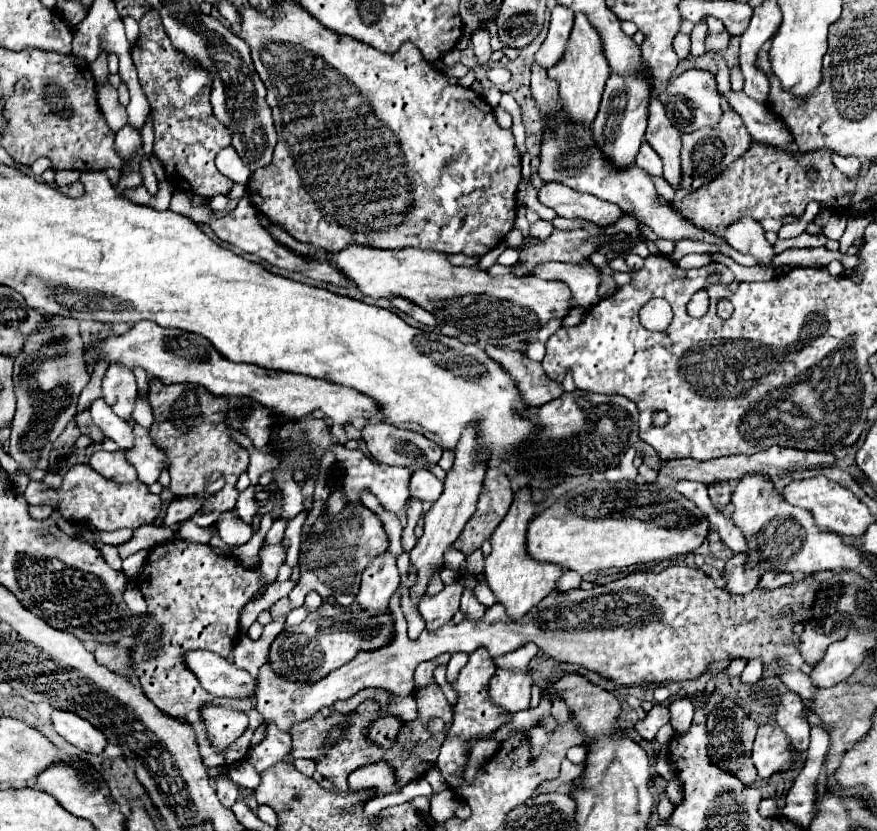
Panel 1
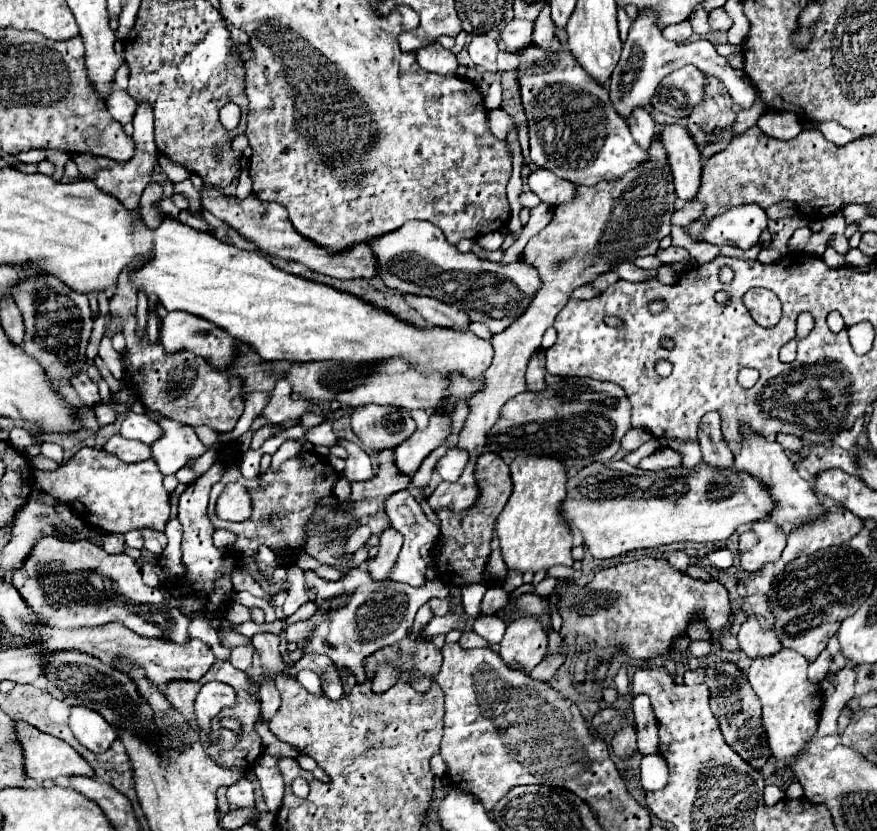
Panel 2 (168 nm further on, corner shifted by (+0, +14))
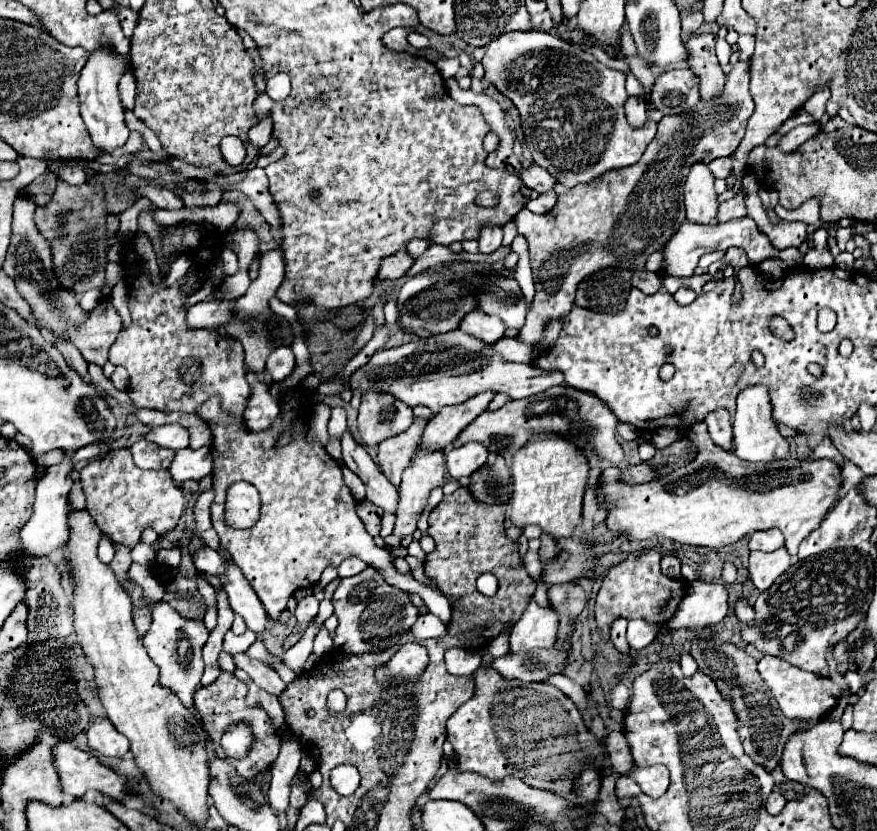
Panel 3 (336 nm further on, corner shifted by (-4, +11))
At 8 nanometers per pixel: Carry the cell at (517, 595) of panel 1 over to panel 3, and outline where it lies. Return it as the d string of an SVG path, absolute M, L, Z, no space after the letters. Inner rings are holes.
M535 435L515 453L511 473L513 473L513 493L509 497L509 519L515 527L525 529L527 525L539 525L543 533L551 535L553 541L573 537L581 523L581 503L587 483L587 457L565 443L559 435Z

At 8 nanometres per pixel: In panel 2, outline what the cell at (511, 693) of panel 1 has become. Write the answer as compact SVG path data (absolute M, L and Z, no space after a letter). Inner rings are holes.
M521 616L521 620L513 620L507 624L507 630L505 630L505 636L501 640L501 658L511 664L511 662L517 662L521 664L527 672L531 672L541 660L543 656L547 654L547 632L543 628L543 624L539 622L537 616Z

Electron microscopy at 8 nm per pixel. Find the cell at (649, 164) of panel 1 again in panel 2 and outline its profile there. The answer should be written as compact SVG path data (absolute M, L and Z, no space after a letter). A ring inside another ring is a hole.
M635 108L635 110L631 112L631 116L627 118L627 124L629 124L629 130L631 130L635 142L637 142L643 150L649 150L653 132L657 130L657 124L655 124L653 118L649 116L649 112L647 112L645 108Z

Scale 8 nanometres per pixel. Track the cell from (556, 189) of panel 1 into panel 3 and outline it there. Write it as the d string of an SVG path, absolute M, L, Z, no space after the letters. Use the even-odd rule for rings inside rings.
M531 165L529 169L525 169L521 173L521 179L523 179L525 187L533 189L539 195L553 191L555 185L557 185L557 181L553 179L553 175L549 175L549 171L543 171L543 167L537 167L537 165Z

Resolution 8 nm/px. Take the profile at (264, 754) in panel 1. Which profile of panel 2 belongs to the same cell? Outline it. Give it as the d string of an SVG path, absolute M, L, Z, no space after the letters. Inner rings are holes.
M271 676L261 678L261 682L259 682L259 696L261 696L261 714L267 720L271 720L277 714L279 706L281 706L281 698L279 698L279 692L277 692L275 682L273 682Z

